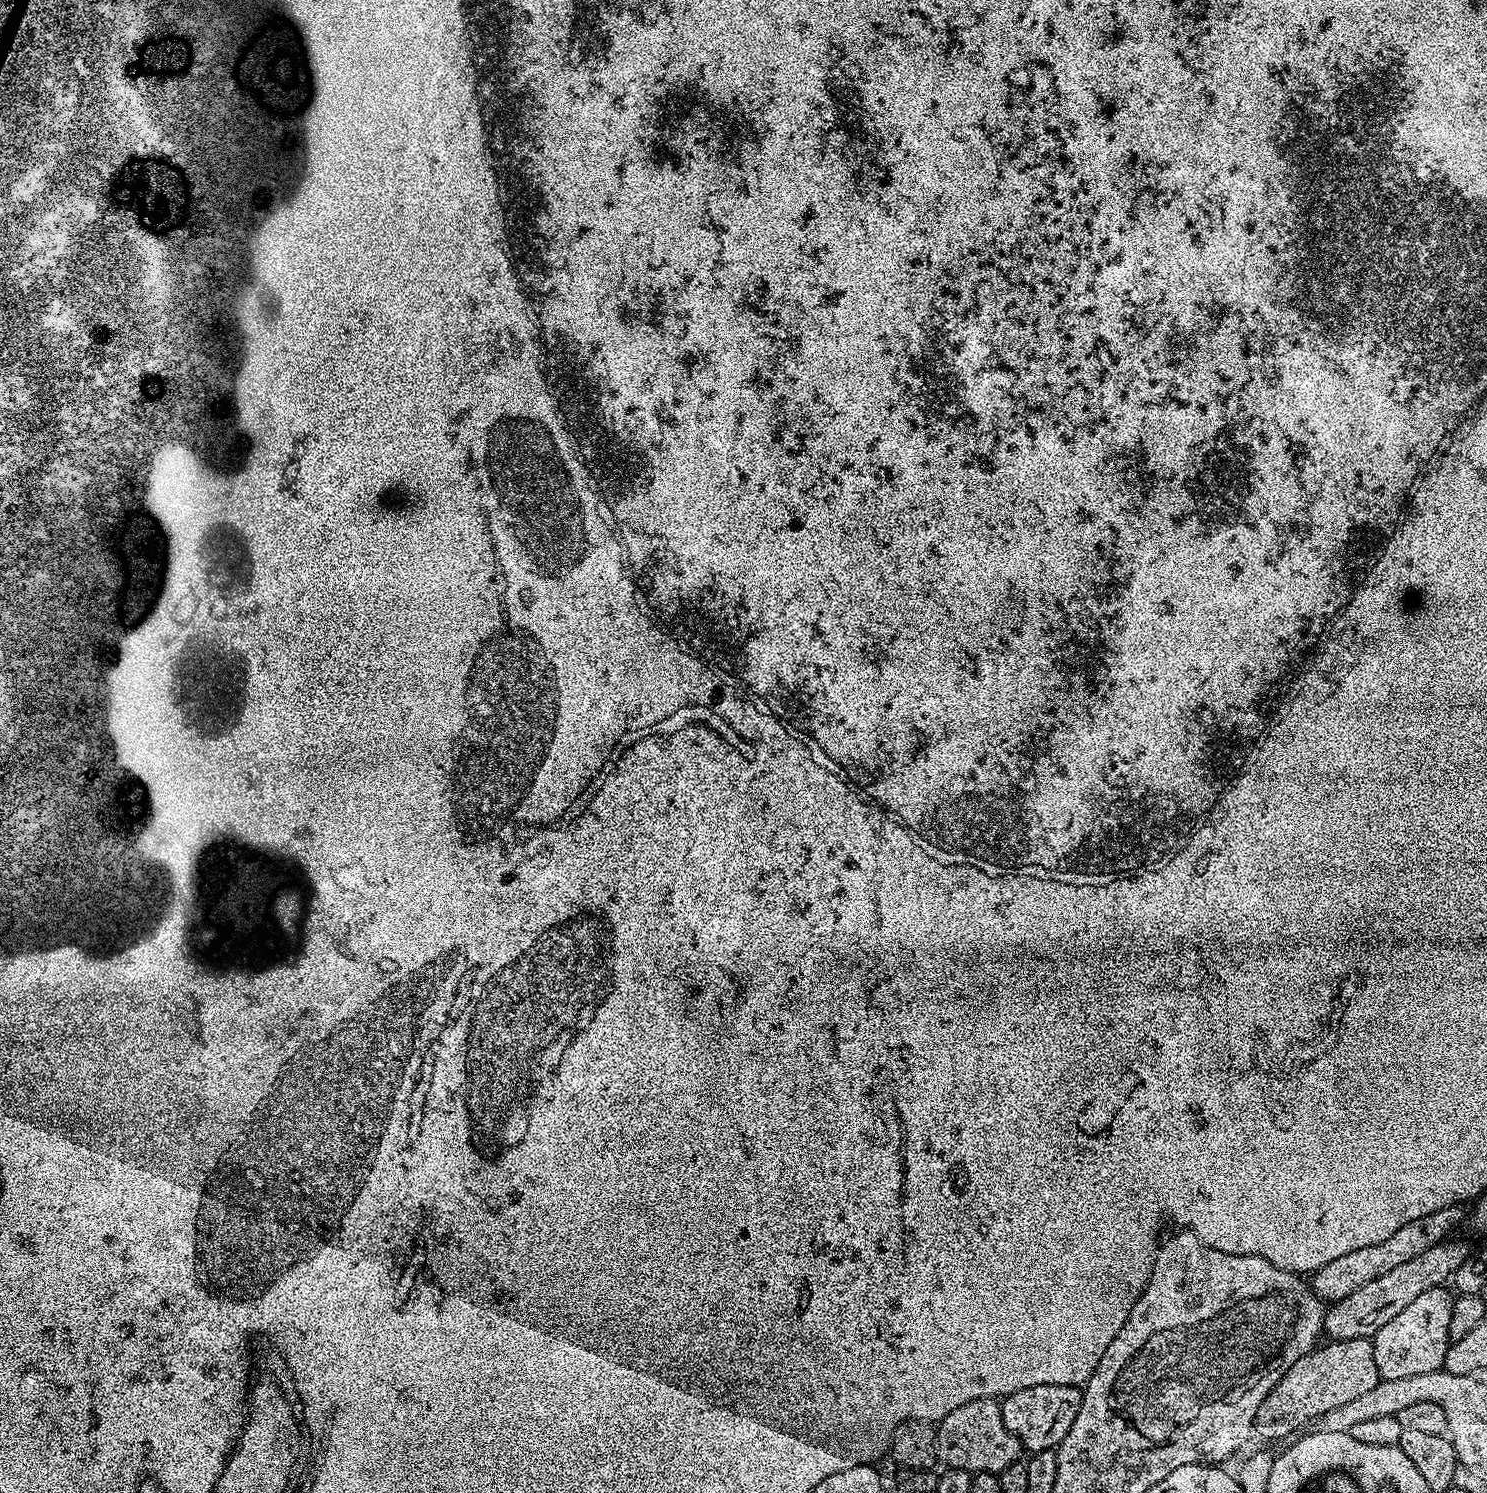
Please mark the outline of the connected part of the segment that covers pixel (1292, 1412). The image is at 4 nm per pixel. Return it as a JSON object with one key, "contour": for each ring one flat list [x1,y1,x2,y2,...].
{"contour":[[1354,1338,1321,1343,1314,1351,1298,1358,1298,1362,1284,1372,1272,1393,1264,1399,1256,1415,1255,1435,1264,1440,1291,1437,1301,1431,1299,1428,1303,1424,1310,1423,1312,1419,1313,1423,1330,1410,1366,1394,1378,1386,1380,1380,1371,1339]]}

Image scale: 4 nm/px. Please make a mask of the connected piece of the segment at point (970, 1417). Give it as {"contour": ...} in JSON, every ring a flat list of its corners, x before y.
{"contour":[[983,1396,977,1400,958,1406,958,1410,950,1410,946,1418,935,1425,936,1460,944,1468,961,1468,970,1473,1004,1471,1019,1458,1022,1445,1015,1434,1006,1426,1000,1409,1001,1401,991,1396]]}

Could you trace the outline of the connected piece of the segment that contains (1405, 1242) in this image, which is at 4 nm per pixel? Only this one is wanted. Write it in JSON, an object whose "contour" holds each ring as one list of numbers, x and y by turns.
{"contour":[[1451,1204,1442,1210,1434,1210,1434,1214,1422,1214,1422,1218,1414,1218,1414,1222,1406,1222,1406,1226,1394,1230,1394,1234,1390,1234,1390,1238,1385,1238,1382,1242,1374,1242,1370,1246,1361,1246,1359,1250,1350,1250,1350,1254,1342,1254,1342,1258,1334,1258,1334,1262,1326,1262,1324,1266,1311,1273,1310,1283,1314,1294,1318,1294,1320,1300,1325,1302,1335,1302,1346,1298,1346,1294,1354,1294,1354,1290,1358,1290,1358,1286,1366,1286,1366,1282,1374,1282,1374,1278,1382,1278,1382,1274,1386,1274,1389,1270,1395,1270,1398,1266,1410,1262,1410,1258,1418,1258,1418,1254,1422,1254,1426,1250,1430,1250,1430,1246,1438,1246,1444,1240,1449,1239,1453,1235,1452,1232,1460,1224,1460,1219,1465,1219,1466,1212,1460,1204]]}

